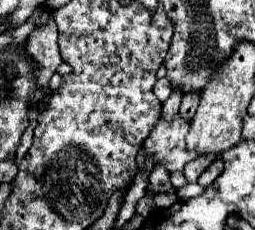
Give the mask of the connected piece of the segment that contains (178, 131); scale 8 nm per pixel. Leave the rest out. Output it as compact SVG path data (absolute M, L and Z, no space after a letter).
M176 116L172 122L164 122L160 118L158 126L154 126L154 130L144 142L146 156L154 156L156 162L162 162L168 172L182 170L184 164L196 156L186 150L186 134L188 124L180 116Z

